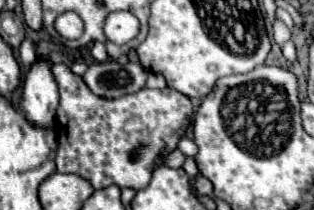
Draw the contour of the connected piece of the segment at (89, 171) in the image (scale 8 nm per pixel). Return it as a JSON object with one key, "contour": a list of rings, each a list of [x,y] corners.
{"contour":[[[54,63],[52,73],[60,87],[60,105],[56,113],[58,135],[58,171],[76,173],[92,183],[94,189],[118,185],[120,189],[144,189],[152,177],[154,161],[164,163],[166,141],[192,119],[192,103],[186,95],[166,89],[140,89],[116,101],[96,97],[64,63]]]}

